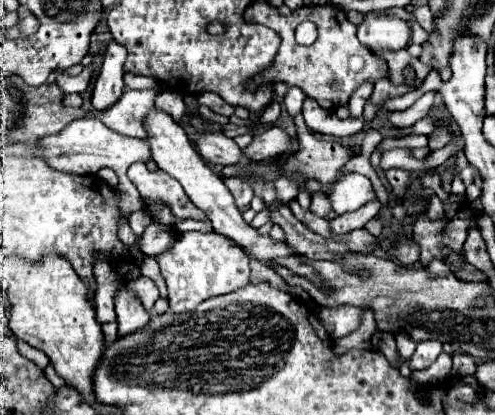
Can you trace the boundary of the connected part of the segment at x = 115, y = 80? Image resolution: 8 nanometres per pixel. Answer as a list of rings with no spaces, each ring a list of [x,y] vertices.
[[[110,42],[92,94],[92,106],[96,110],[102,112],[120,100],[124,88],[124,80],[122,80],[124,62],[126,62],[126,48],[118,46],[118,42]]]

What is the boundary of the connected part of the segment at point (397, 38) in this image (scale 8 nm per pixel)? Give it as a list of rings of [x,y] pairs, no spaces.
[[[380,10],[364,14],[362,24],[358,26],[358,40],[366,44],[376,56],[382,56],[382,50],[402,50],[410,42],[410,24],[396,16],[386,16]]]

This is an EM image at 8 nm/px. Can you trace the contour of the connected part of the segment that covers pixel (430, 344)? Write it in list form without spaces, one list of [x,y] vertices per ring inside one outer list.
[[[438,340],[418,342],[418,348],[410,360],[410,370],[426,370],[442,354],[442,344]]]

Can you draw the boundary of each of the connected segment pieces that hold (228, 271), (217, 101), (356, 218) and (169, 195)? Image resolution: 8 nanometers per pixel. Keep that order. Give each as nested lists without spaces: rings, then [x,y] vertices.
[[[214,231],[209,233],[186,232],[162,254],[156,256],[162,276],[168,286],[168,302],[174,312],[192,312],[200,302],[228,294],[248,284],[250,258],[230,238]]]
[[[202,92],[198,96],[198,102],[204,106],[210,106],[216,114],[228,114],[230,116],[234,112],[234,108],[230,104],[226,104],[218,94],[212,94],[212,92]]]
[[[374,200],[366,206],[362,206],[362,210],[356,210],[354,214],[342,214],[336,216],[334,220],[330,220],[330,232],[332,234],[348,234],[356,228],[364,228],[364,224],[374,218],[380,212],[380,202]]]
[[[136,162],[129,167],[127,176],[131,182],[136,184],[142,198],[164,204],[166,208],[170,208],[176,220],[208,220],[206,214],[190,202],[180,182],[174,180],[170,174],[160,169],[150,172],[145,163]]]

